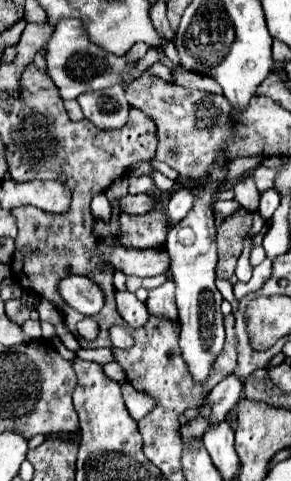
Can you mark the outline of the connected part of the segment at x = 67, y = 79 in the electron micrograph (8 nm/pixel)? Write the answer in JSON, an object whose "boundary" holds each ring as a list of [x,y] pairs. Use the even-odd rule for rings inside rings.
{"boundary":[[[72,18],[62,20],[56,26],[56,32],[52,34],[46,48],[46,64],[50,78],[58,86],[64,100],[72,100],[86,90],[102,90],[114,84],[122,84],[132,68],[132,64],[128,64],[124,56],[108,56],[100,52],[100,48],[96,48],[96,44],[92,44],[88,36],[84,36],[84,26],[80,24],[80,20]]]}

